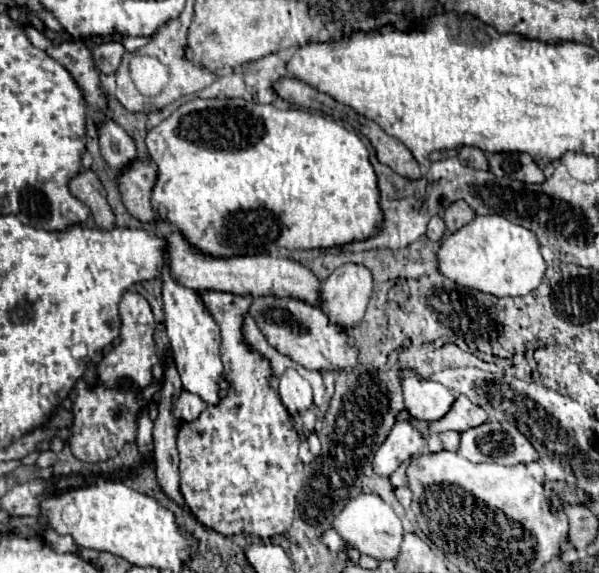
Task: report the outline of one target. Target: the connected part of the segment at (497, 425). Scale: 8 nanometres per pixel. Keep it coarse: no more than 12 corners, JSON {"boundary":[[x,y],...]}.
{"boundary":[[484,422],[462,432],[470,462],[506,466],[538,454],[512,422]]}

